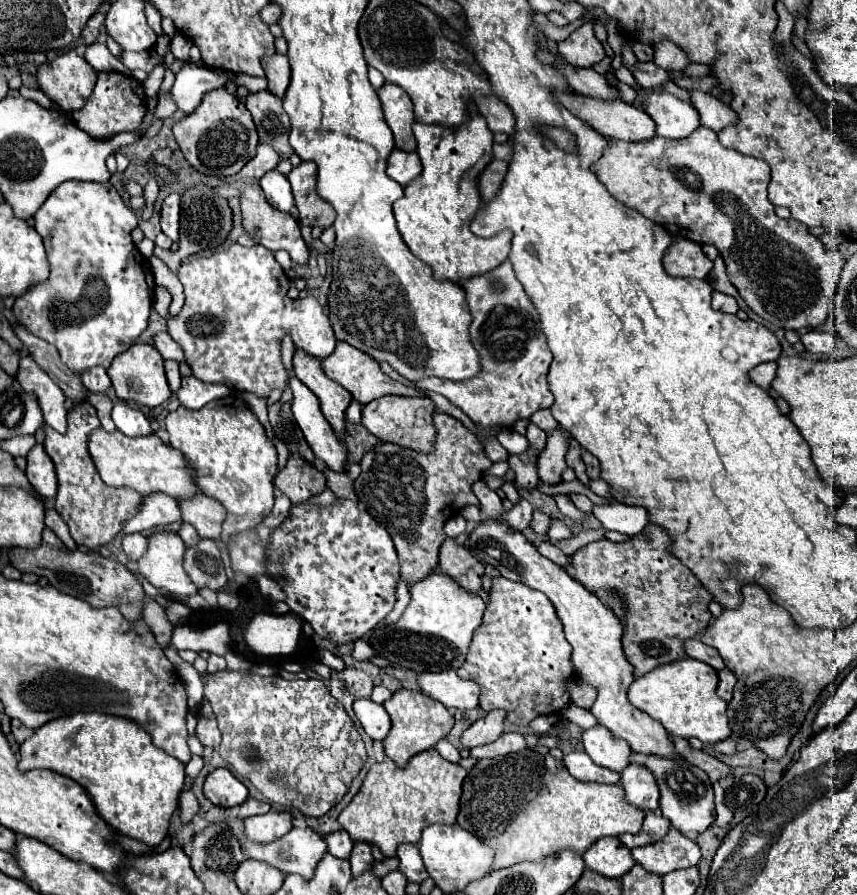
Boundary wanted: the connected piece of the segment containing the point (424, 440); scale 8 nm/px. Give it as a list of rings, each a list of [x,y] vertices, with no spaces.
[[[383,396],[369,402],[363,408],[363,426],[383,442],[395,442],[401,446],[411,446],[421,452],[429,452],[433,444],[433,424],[431,424],[433,410],[435,406],[429,398]]]

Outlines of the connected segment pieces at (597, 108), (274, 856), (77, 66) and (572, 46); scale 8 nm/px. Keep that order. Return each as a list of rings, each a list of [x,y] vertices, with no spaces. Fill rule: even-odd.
[[[561,98],[573,114],[585,118],[597,132],[623,142],[647,142],[655,136],[655,122],[641,110],[621,102],[593,102],[593,98]]]
[[[235,820],[235,822],[227,822],[229,828],[233,830],[233,834],[239,838],[241,846],[247,848],[249,852],[249,858],[253,860],[261,860],[261,862],[267,862],[271,866],[275,866],[277,870],[281,870],[283,874],[301,874],[303,878],[311,878],[313,876],[313,870],[317,866],[317,862],[323,858],[323,854],[327,852],[327,846],[325,846],[325,840],[313,832],[311,828],[293,828],[291,832],[287,832],[283,838],[279,838],[277,842],[273,844],[265,844],[265,846],[259,846],[259,844],[245,844],[245,836],[243,836],[243,828],[241,828],[241,820]]]
[[[71,48],[53,62],[41,64],[35,78],[39,88],[51,100],[55,100],[65,112],[73,112],[91,96],[97,82],[97,70],[93,70],[93,66]]]
[[[585,22],[577,30],[571,32],[571,36],[557,44],[559,54],[577,68],[589,68],[605,58],[605,48],[597,40],[593,24]]]

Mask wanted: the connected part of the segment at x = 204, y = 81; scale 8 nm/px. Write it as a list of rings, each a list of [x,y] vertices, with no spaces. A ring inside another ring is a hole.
[[[187,64],[177,72],[175,84],[171,88],[171,96],[181,112],[191,114],[201,104],[201,98],[207,90],[223,88],[229,80],[231,78],[225,74],[217,74],[203,66]]]

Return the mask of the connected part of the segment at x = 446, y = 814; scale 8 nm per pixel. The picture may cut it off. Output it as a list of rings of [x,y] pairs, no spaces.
[[[435,748],[415,754],[405,768],[395,766],[391,760],[373,764],[359,788],[359,792],[353,796],[349,806],[339,814],[339,824],[345,832],[353,838],[353,842],[367,842],[377,846],[385,856],[395,856],[397,846],[403,842],[417,844],[421,838],[421,830],[427,824],[453,824],[459,812],[459,796],[461,796],[461,784],[467,772],[459,764],[451,764],[445,758],[439,756]]]

